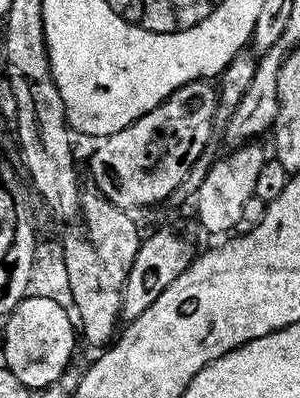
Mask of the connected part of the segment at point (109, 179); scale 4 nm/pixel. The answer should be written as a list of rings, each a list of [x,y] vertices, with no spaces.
[[[211,81],[192,82],[174,92],[158,109],[139,118],[130,128],[118,132],[112,138],[103,139],[92,158],[92,182],[98,193],[115,206],[129,212],[135,206],[156,206],[167,203],[169,196],[193,177],[192,169],[200,162],[204,149],[212,142],[212,126],[217,125],[216,107],[218,90]]]

